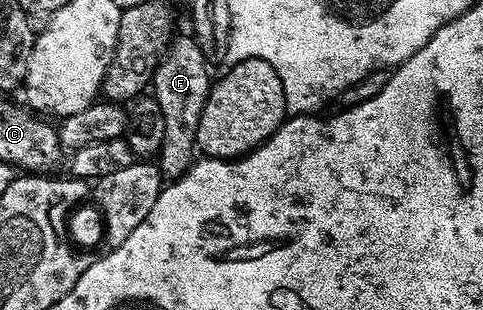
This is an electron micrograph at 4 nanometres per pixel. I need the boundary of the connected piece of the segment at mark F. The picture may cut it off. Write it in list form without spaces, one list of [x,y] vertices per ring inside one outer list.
[[[175,35],[168,47],[161,53],[158,68],[154,71],[152,96],[158,100],[164,114],[164,138],[162,148],[156,155],[156,161],[166,178],[183,176],[196,159],[197,124],[201,111],[209,96],[212,77],[208,69],[206,55],[194,41],[193,35]]]

